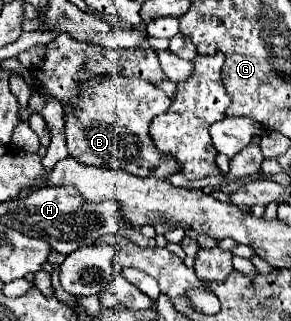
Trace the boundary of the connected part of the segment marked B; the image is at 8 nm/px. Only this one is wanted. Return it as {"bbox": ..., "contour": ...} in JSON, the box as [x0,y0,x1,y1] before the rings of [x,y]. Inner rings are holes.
{"bbox":[63,74,177,178],"contour":[[[117,74],[85,82],[83,94],[71,102],[71,110],[63,112],[69,156],[79,164],[119,168],[135,176],[165,178],[177,172],[175,160],[163,156],[149,136],[151,120],[157,114],[163,114],[169,104],[171,100],[161,88],[141,78],[127,78]]]}

